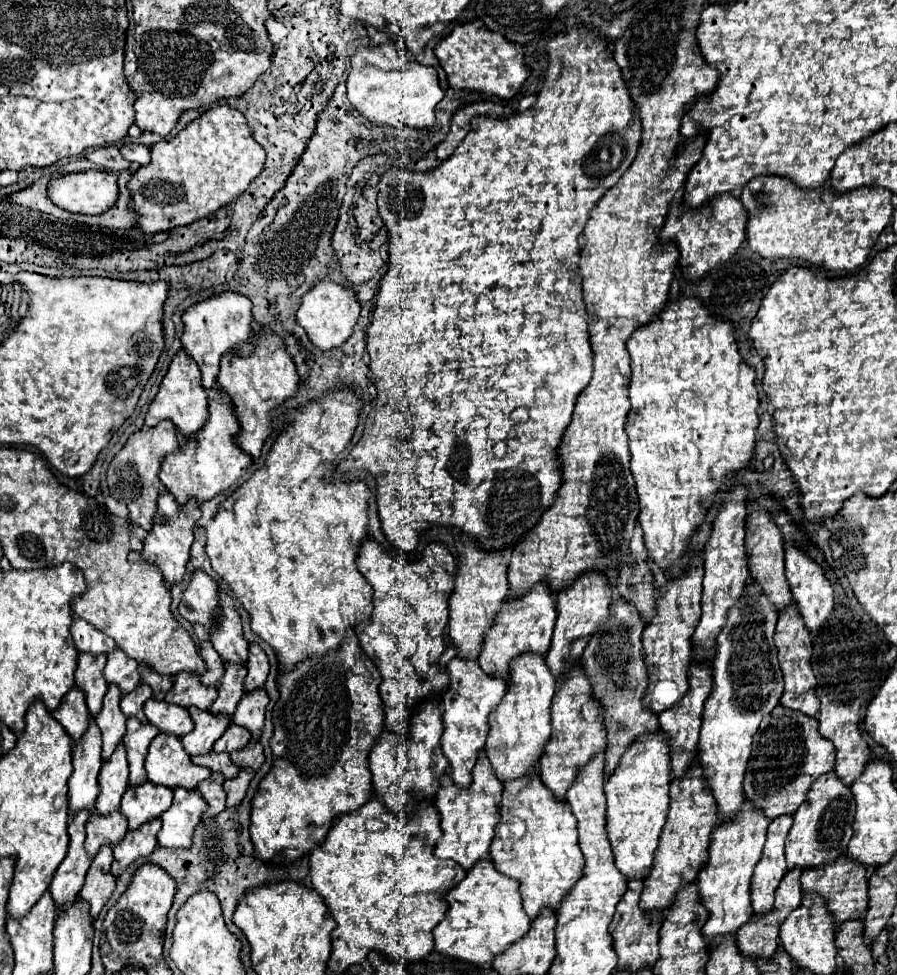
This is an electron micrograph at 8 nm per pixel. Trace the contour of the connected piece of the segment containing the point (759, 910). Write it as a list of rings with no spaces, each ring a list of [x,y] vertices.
[[[787,816],[777,818],[775,822],[769,824],[763,856],[761,856],[759,864],[755,866],[755,874],[753,874],[753,882],[751,882],[751,900],[753,900],[755,916],[763,916],[763,914],[771,912],[771,906],[775,902],[773,894],[775,894],[781,878],[787,872],[783,844],[785,844],[791,824],[793,824],[793,820]]]

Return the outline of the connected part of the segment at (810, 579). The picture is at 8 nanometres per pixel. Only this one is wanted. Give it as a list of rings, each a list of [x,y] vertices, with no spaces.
[[[785,544],[785,576],[793,594],[793,602],[807,626],[809,632],[819,632],[823,628],[823,622],[827,622],[827,618],[833,612],[835,600],[833,600],[833,588],[829,584],[829,580],[825,578],[823,570],[811,560],[807,558],[803,552],[799,552],[793,544]]]

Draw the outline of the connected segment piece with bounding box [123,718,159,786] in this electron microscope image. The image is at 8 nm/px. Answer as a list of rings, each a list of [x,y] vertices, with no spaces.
[[[137,718],[127,720],[127,732],[123,736],[123,746],[127,750],[127,762],[129,762],[129,784],[141,786],[147,780],[143,760],[147,756],[147,748],[151,740],[159,734],[159,730],[151,724],[141,724]]]

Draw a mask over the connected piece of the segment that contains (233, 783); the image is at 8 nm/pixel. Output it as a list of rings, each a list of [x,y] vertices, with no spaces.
[[[243,768],[237,778],[225,780],[223,788],[225,788],[225,792],[227,792],[227,808],[239,806],[239,802],[245,798],[245,792],[247,792],[247,788],[249,788],[249,782],[251,782],[253,774],[255,774],[255,770]]]

